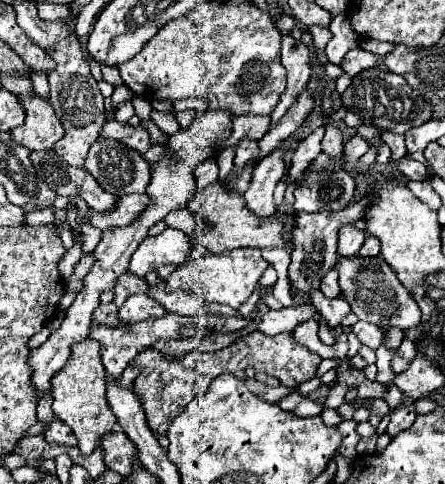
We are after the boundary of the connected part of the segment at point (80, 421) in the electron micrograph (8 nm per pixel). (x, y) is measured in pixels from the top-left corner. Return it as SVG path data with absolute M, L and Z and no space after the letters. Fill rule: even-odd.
M83 340L81 344L73 344L73 360L69 360L61 372L57 372L51 380L53 388L53 412L55 416L65 422L75 436L79 438L79 450L81 454L89 456L97 448L101 436L109 434L113 430L113 424L117 422L109 402L105 400L105 368L101 364L101 342L95 340Z

